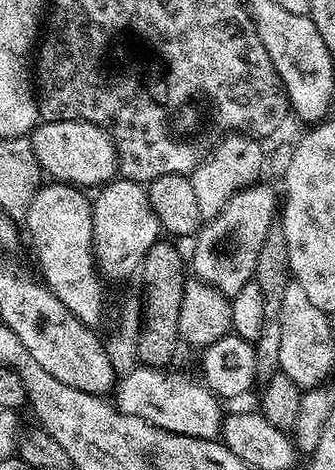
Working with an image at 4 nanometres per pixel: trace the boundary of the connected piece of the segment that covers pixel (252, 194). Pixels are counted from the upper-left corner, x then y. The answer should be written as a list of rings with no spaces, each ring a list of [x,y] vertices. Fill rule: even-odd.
[[[258,183],[245,190],[237,192],[231,198],[226,209],[218,215],[217,219],[210,220],[204,224],[196,238],[197,245],[193,251],[191,260],[192,272],[203,282],[213,286],[222,294],[234,297],[256,276],[258,261],[267,243],[268,235],[274,230],[279,215],[279,199],[277,193],[265,183]]]

